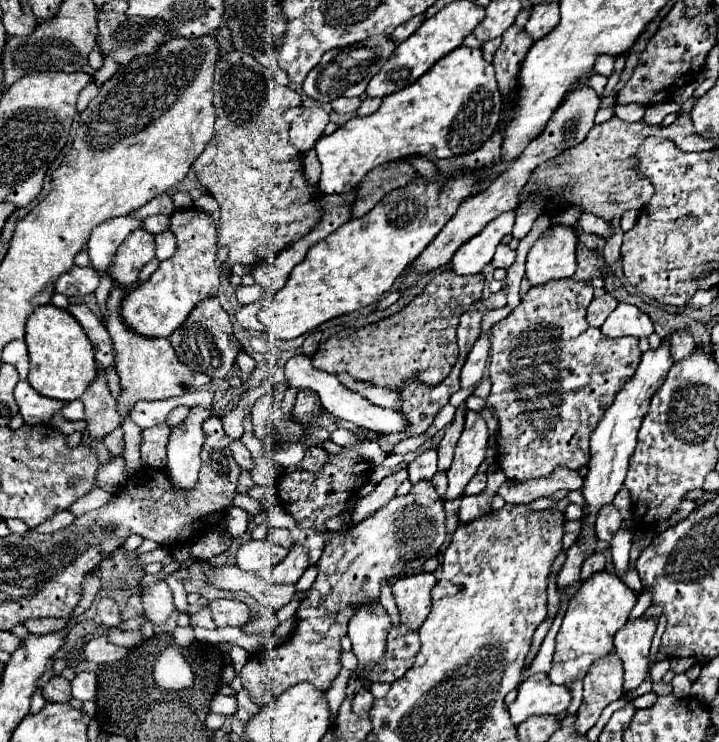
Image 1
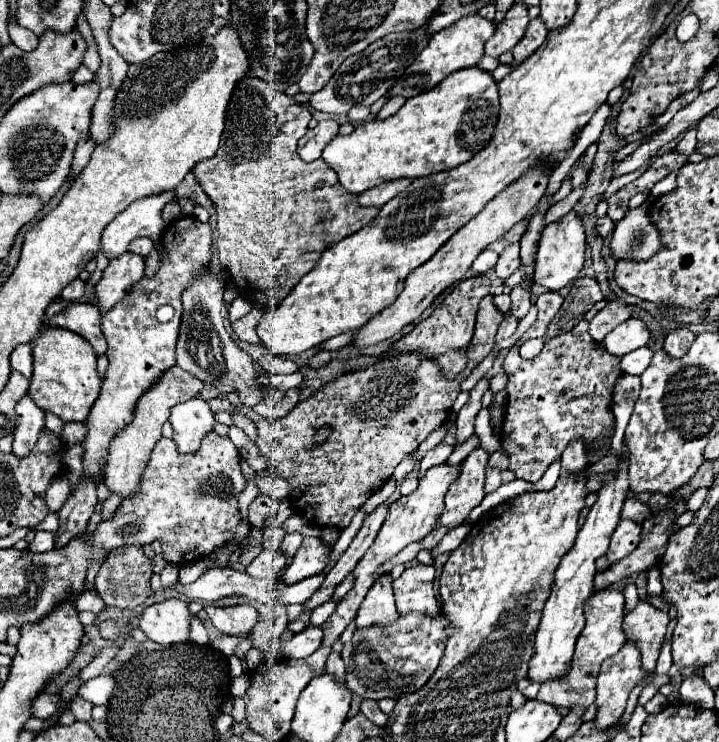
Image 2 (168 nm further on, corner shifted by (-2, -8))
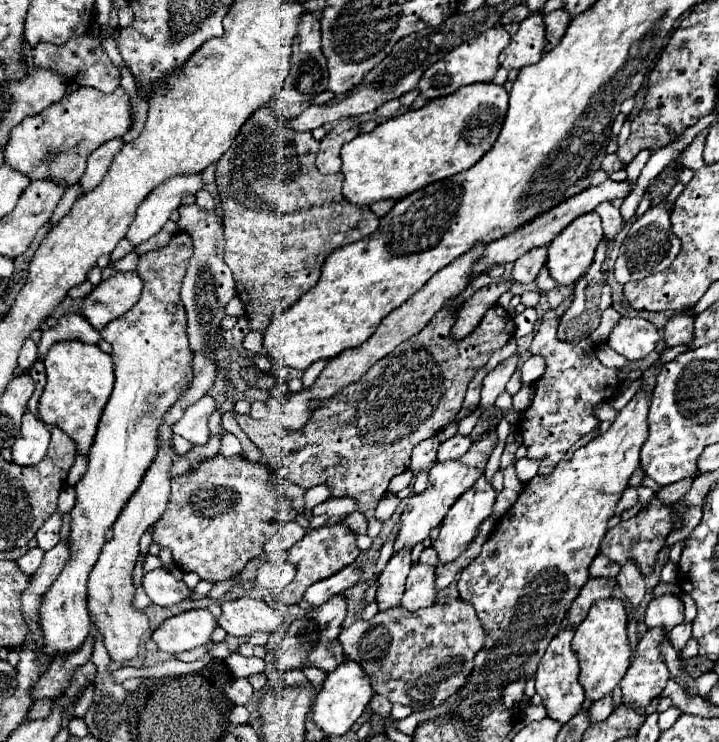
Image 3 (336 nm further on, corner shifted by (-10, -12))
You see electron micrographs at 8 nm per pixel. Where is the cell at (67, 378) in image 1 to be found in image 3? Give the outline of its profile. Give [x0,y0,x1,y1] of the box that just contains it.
[39,342,113,456]

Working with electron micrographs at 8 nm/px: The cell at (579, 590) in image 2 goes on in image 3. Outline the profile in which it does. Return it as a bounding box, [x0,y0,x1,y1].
[535,628,585,724]

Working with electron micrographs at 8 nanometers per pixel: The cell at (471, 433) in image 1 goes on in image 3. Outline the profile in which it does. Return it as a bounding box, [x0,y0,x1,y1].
[433,476,497,564]

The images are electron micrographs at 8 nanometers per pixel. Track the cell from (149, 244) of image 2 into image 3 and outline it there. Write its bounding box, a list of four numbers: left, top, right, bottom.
[109,252,139,272]

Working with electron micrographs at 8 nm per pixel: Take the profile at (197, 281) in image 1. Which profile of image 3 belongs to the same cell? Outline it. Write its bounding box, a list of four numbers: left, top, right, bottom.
[43,232,193,660]

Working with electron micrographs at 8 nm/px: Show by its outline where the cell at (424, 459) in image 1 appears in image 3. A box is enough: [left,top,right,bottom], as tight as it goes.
[437,434,471,462]

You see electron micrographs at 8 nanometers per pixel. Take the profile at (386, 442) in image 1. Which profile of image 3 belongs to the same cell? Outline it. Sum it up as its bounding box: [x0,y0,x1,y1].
[235,298,515,538]

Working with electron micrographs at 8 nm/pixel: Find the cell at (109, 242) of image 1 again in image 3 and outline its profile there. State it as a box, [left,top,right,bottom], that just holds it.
[127,174,203,246]

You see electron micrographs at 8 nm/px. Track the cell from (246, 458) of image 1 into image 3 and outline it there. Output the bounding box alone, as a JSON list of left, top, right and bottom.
[305,484,331,512]

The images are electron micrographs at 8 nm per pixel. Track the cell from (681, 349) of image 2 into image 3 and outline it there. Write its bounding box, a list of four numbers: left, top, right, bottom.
[663,314,693,346]

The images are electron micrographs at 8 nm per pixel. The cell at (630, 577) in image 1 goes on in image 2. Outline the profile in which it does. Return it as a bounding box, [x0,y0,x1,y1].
[623,600,669,674]

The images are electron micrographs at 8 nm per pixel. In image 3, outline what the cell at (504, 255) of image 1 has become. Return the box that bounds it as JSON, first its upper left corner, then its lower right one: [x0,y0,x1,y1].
[513,248,547,284]

